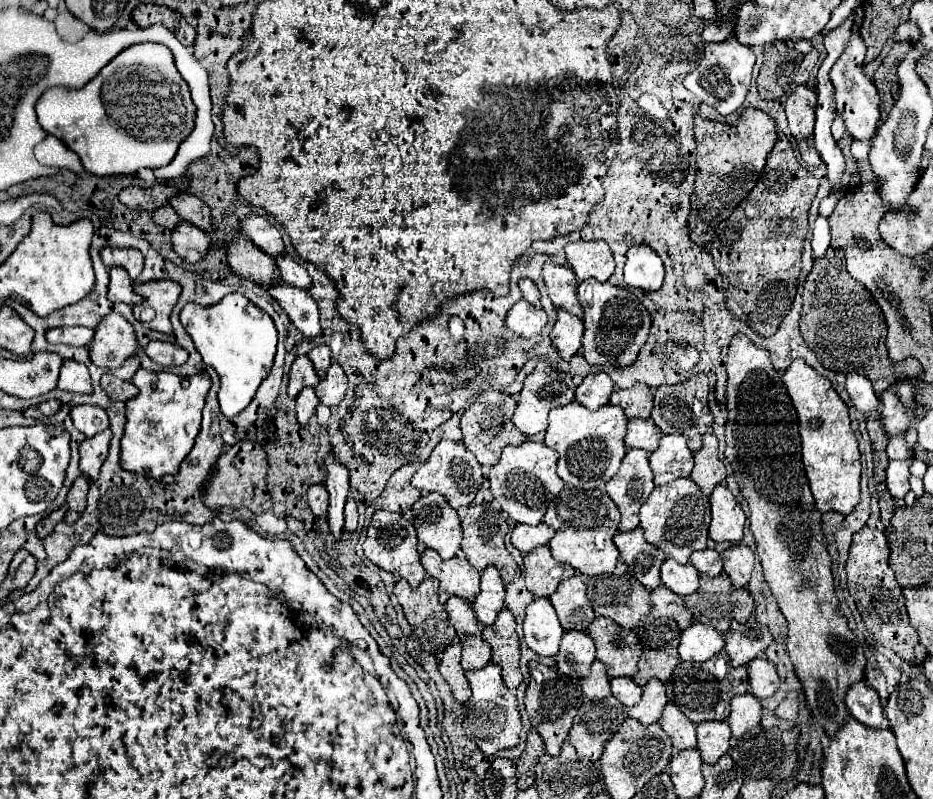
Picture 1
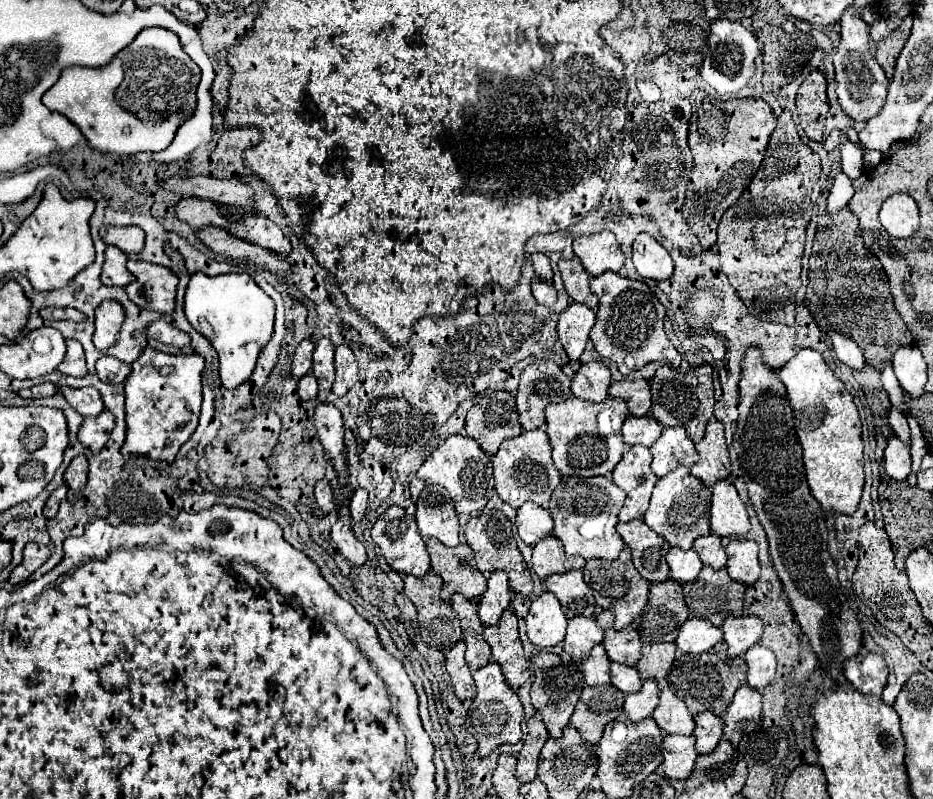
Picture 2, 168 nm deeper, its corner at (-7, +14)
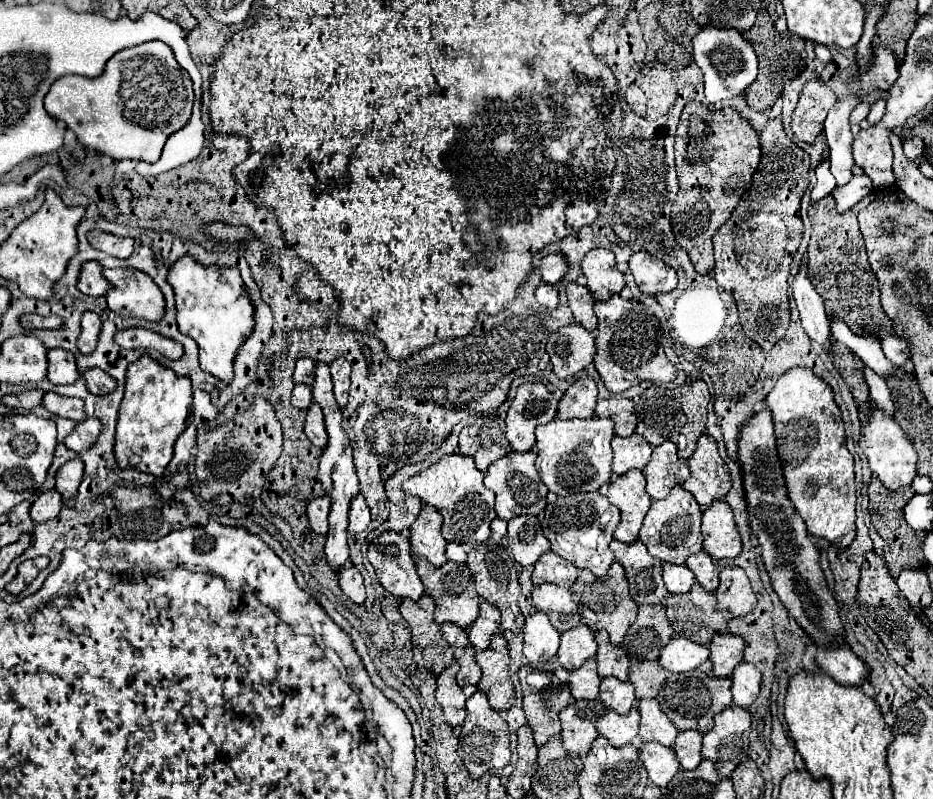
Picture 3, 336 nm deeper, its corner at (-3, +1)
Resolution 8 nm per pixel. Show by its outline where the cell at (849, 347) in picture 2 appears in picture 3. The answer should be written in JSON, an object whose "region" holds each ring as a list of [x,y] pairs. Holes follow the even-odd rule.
{"region":[[[805,261],[801,265],[799,275],[793,281],[793,295],[795,295],[795,303],[797,309],[801,313],[801,321],[805,327],[805,333],[817,341],[819,345],[823,345],[823,349],[827,353],[831,353],[831,329],[829,329],[829,319],[825,315],[825,307],[823,307],[823,299],[819,297],[819,293],[813,289],[811,281],[807,279],[807,267]]]}

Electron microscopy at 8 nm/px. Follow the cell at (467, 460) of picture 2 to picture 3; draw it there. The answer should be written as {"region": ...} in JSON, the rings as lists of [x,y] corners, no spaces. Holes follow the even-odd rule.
{"region":[[[443,455],[435,465],[423,473],[407,479],[403,489],[409,495],[417,495],[427,505],[433,505],[443,515],[443,537],[455,543],[481,545],[489,539],[489,525],[495,519],[495,495],[483,485],[483,473],[475,467],[475,461],[467,455]]]}

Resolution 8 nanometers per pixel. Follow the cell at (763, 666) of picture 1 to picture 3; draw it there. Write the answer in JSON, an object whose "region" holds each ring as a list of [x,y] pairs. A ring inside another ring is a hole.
{"region":[[[739,663],[733,671],[733,703],[747,709],[749,705],[755,703],[759,695],[759,685],[761,685],[761,673],[755,665],[749,663]]]}

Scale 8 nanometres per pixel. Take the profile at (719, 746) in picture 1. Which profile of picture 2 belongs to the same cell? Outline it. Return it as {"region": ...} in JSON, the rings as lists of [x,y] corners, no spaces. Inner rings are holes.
{"region":[[[711,712],[695,716],[695,748],[699,754],[709,754],[723,736],[723,720]]]}

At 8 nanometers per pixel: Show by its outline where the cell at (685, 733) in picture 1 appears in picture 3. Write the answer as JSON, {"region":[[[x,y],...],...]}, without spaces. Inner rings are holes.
{"region":[[[641,699],[637,703],[639,711],[641,711],[641,729],[639,729],[639,737],[643,741],[657,741],[661,745],[673,747],[679,729],[675,727],[675,723],[661,711],[659,703],[655,699]]]}

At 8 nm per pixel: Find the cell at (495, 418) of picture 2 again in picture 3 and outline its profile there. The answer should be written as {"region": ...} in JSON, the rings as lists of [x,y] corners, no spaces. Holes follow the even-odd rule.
{"region":[[[489,413],[489,415],[481,415],[479,419],[475,419],[473,425],[463,427],[459,433],[459,453],[471,455],[475,459],[475,465],[485,473],[493,461],[511,453],[511,445],[505,437],[505,421],[497,413]]]}

